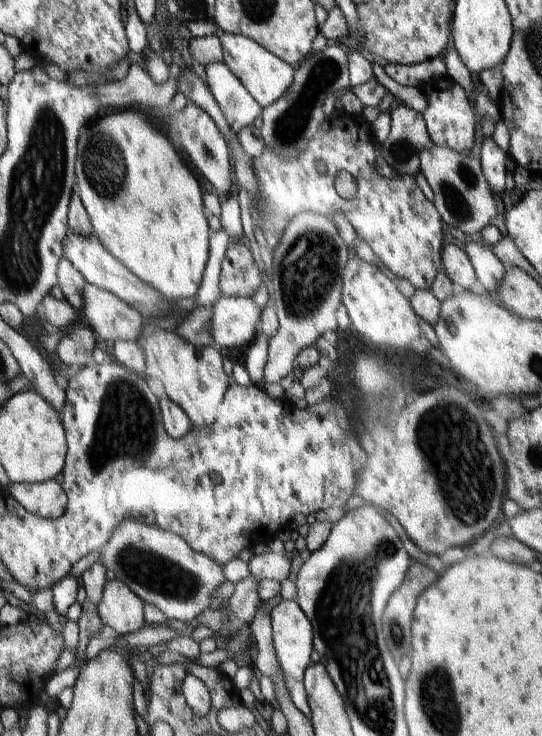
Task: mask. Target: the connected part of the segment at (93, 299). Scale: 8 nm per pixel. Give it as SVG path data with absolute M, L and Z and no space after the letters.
M84 284L81 318L103 340L136 341L144 320L136 308L93 284Z

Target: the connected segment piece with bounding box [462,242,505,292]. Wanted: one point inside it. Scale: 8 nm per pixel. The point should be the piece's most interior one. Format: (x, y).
(489, 269)

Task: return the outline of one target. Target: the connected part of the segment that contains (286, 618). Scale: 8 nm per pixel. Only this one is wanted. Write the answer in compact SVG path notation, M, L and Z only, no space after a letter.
M282 599L271 610L271 629L274 654L276 654L278 666L282 670L282 676L284 676L284 686L288 690L288 696L290 696L292 704L310 720L312 718L312 711L308 704L308 697L303 683L305 670L312 663L310 660L312 651L314 650L313 632L310 621L296 600Z

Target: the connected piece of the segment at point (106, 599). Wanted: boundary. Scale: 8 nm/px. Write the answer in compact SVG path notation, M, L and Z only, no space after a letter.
M118 579L104 585L100 602L96 604L100 620L119 635L136 632L144 626L145 602Z

